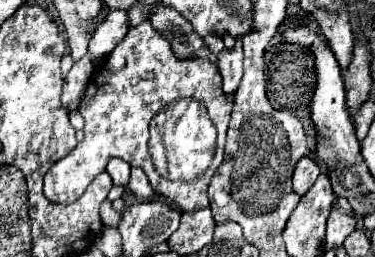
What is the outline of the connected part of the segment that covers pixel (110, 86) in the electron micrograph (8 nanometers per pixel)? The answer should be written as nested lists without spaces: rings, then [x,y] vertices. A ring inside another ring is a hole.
[[[145,21],[127,31],[125,39],[117,43],[117,47],[103,59],[93,75],[95,77],[89,81],[85,97],[79,105],[79,113],[85,119],[85,137],[67,157],[57,161],[47,171],[45,197],[51,203],[77,201],[91,181],[105,171],[109,159],[119,157],[131,167],[141,167],[149,177],[153,191],[169,199],[181,213],[209,207],[209,179],[199,179],[195,183],[171,183],[151,167],[151,159],[147,159],[147,131],[149,121],[157,111],[161,111],[169,101],[183,97],[205,103],[215,127],[227,127],[235,97],[223,93],[219,69],[205,57],[177,59],[171,43],[159,31],[155,31],[149,21]]]

